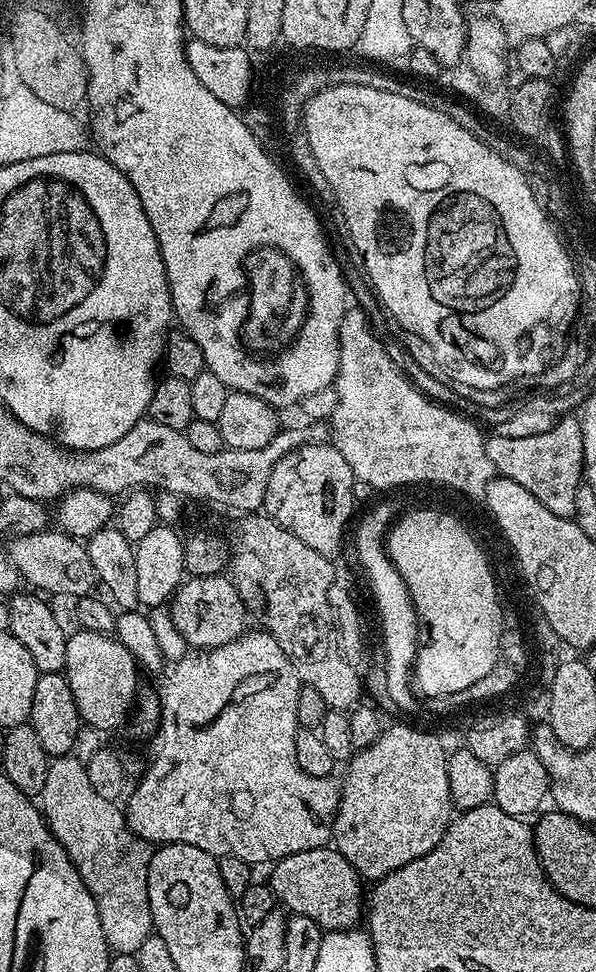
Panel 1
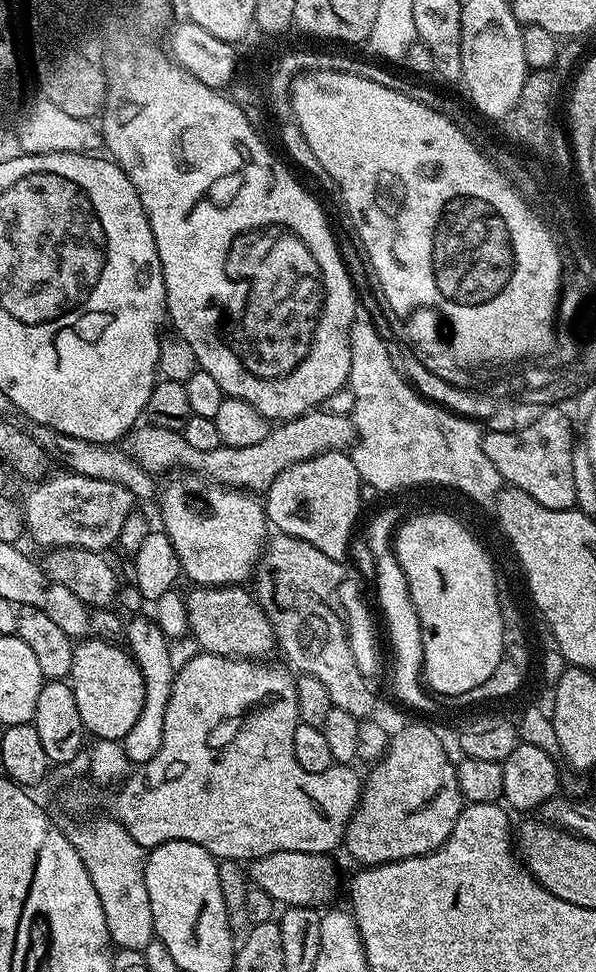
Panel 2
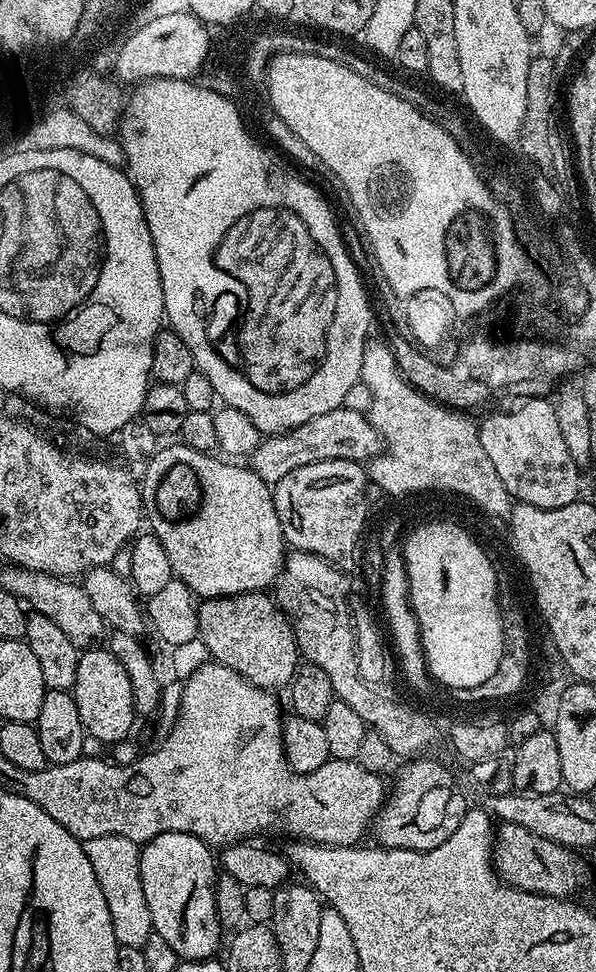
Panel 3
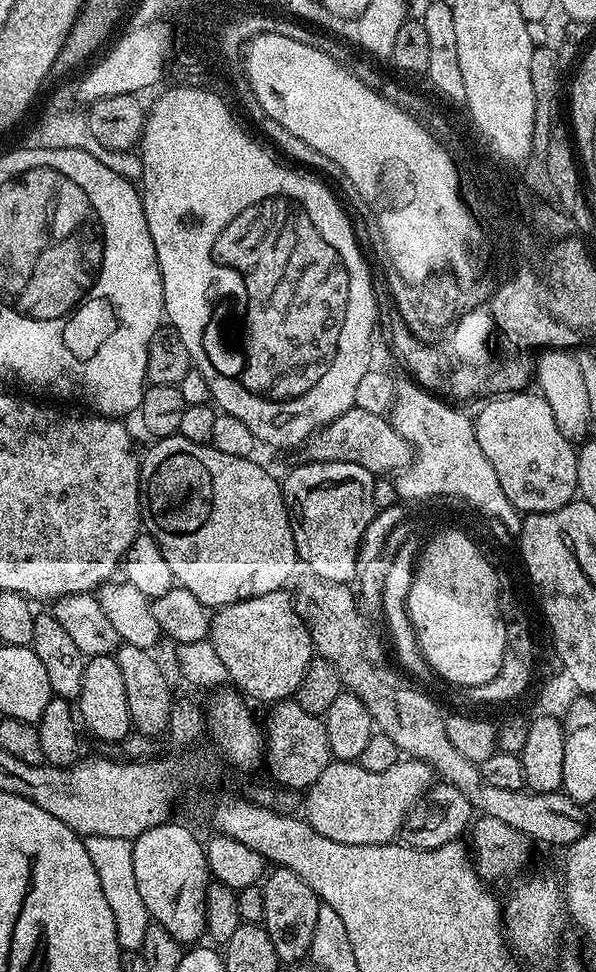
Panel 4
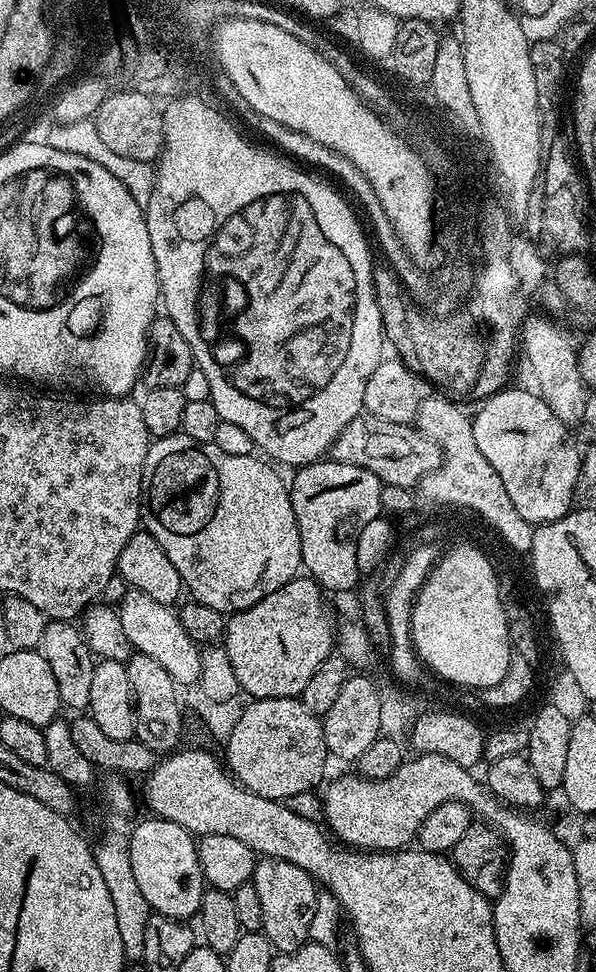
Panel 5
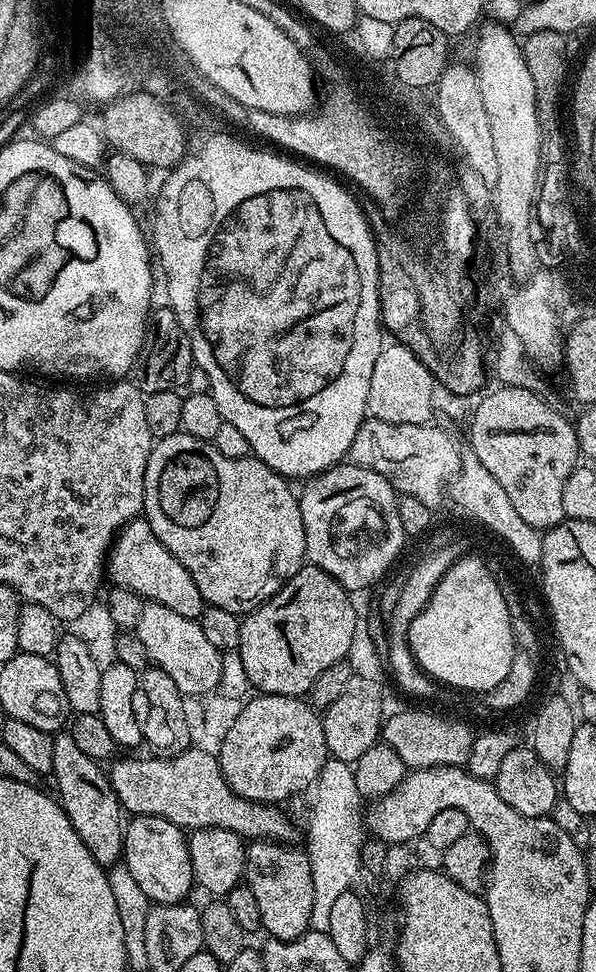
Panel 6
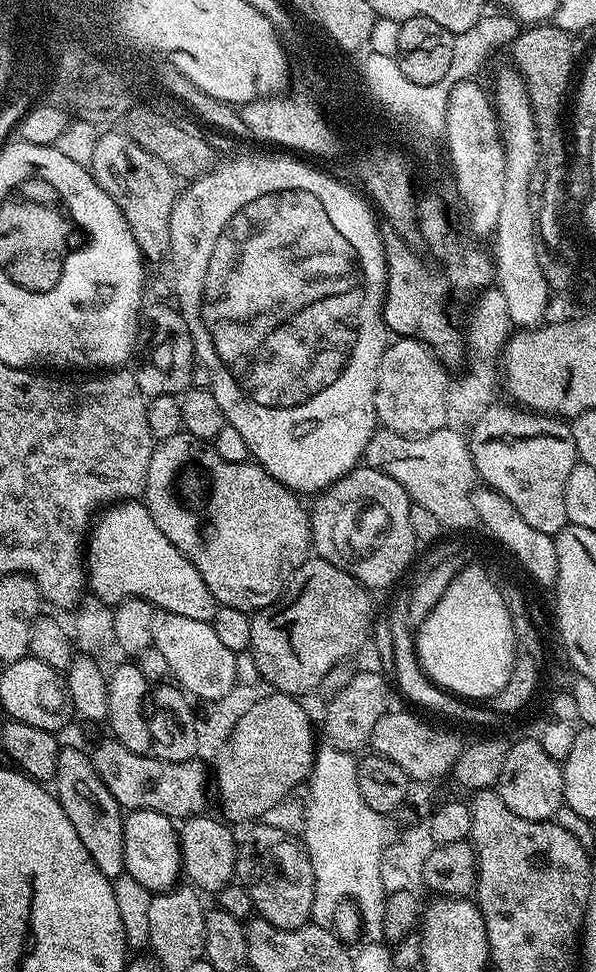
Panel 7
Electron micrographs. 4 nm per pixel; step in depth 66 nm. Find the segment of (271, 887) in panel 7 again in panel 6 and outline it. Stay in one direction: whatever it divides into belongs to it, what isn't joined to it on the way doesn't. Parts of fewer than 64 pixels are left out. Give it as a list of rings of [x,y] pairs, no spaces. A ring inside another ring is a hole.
[[[254,840],[247,845],[244,854],[244,879],[243,883],[250,886],[250,891],[254,893],[254,898],[258,901],[258,914],[260,915],[260,926],[263,931],[267,933],[273,940],[293,940],[299,936],[303,936],[305,932],[309,931],[312,923],[312,911],[314,910],[314,874],[310,870],[310,862],[308,861],[307,851],[300,850],[295,852],[294,849],[288,848],[292,846],[285,846],[280,842],[269,842],[266,840]]]

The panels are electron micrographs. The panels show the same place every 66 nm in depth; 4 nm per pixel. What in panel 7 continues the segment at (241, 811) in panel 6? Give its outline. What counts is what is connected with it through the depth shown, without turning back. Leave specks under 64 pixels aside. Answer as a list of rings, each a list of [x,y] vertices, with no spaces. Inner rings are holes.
[[[105,738],[96,749],[91,749],[92,765],[98,770],[98,778],[106,782],[106,790],[114,794],[114,798],[120,803],[121,809],[133,812],[134,810],[158,810],[158,814],[166,814],[173,822],[183,822],[190,816],[203,813],[208,804],[208,792],[210,796],[210,772],[200,765],[199,759],[186,762],[166,762],[151,754],[134,754],[122,746],[122,742]]]

